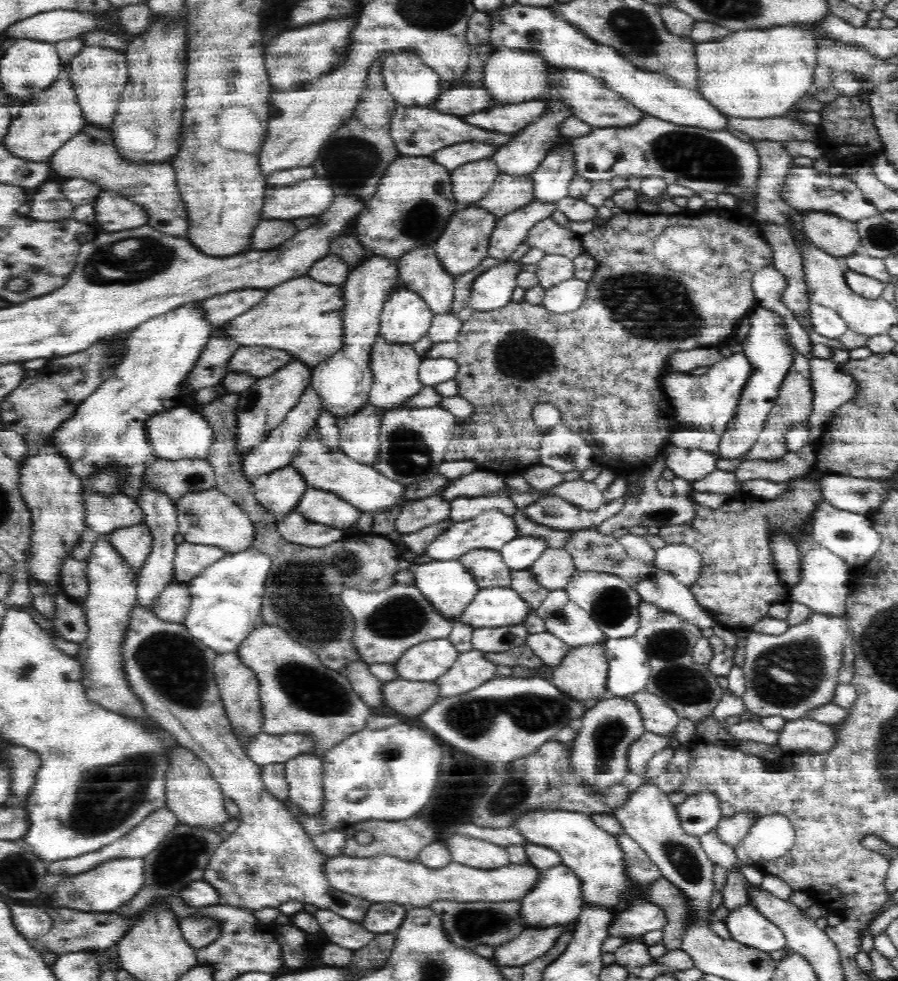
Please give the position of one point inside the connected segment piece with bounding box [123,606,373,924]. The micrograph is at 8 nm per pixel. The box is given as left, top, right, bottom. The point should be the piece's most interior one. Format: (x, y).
(267, 860)

